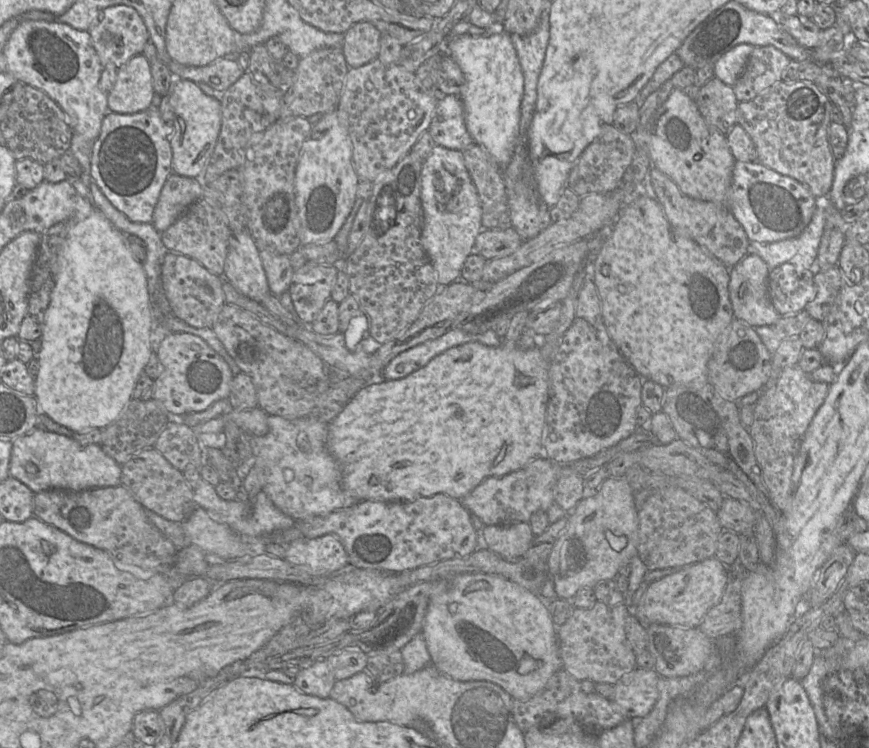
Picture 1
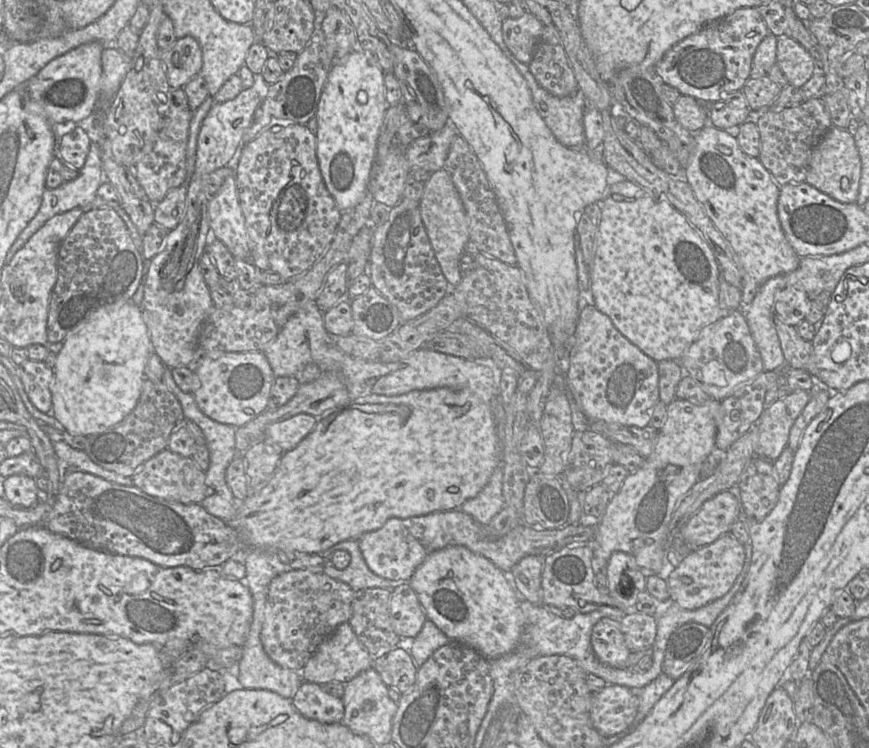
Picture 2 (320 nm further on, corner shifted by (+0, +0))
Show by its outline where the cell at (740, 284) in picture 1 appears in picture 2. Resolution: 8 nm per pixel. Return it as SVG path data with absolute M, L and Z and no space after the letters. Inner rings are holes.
M713 125L692 133L695 149L681 177L688 182L716 229L738 256L743 266L742 304L747 307L766 280L790 273L799 266L800 257L788 243L778 218L781 187L757 158L741 150L732 134Z

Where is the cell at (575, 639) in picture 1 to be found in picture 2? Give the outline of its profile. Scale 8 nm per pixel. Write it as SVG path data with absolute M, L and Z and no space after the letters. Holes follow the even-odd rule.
M611 618L600 619L591 633L591 646L598 660L612 668L626 668L631 651L627 648L620 622Z

